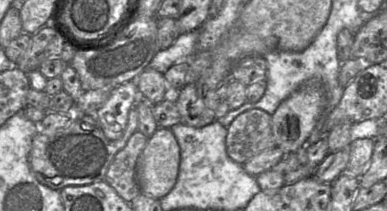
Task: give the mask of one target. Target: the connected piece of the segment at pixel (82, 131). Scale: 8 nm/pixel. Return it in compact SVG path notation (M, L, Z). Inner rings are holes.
M135 105L129 111L127 126L118 140L109 140L98 121L90 115L77 115L55 132L38 132L34 136L29 153L30 168L40 183L59 191L67 186L103 181L114 156L136 131L138 112Z

